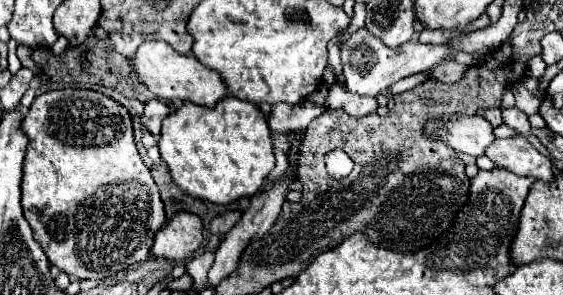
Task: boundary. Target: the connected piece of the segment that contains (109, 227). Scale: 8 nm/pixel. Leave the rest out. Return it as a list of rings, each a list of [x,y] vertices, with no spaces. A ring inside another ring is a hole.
[[[89,89],[49,91],[35,97],[29,113],[21,121],[21,131],[29,135],[23,163],[21,207],[49,263],[77,279],[105,279],[133,263],[145,261],[155,233],[165,223],[165,211],[159,189],[137,153],[127,109]]]

